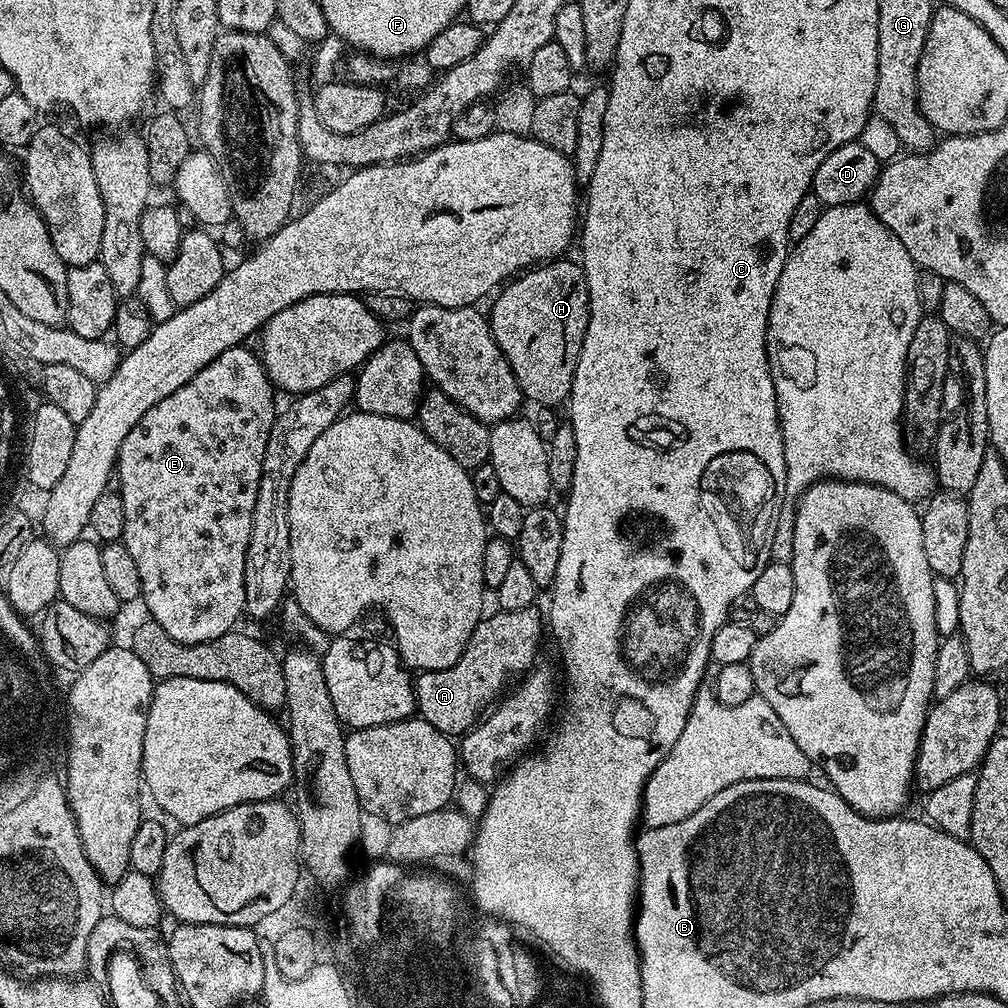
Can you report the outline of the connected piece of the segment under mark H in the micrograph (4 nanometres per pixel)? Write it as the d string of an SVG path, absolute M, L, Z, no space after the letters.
M568 259L550 260L517 275L511 282L505 283L491 301L492 333L506 362L510 362L510 370L514 370L523 399L553 406L560 406L572 395L574 374L588 325L588 287L584 266Z

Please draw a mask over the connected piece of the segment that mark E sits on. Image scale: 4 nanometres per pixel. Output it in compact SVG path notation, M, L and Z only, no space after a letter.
M241 346L218 354L218 358L214 358L214 362L210 362L210 366L206 366L201 372L194 374L194 378L190 378L190 382L186 386L182 386L178 390L174 390L174 394L162 398L162 402L158 402L158 406L150 406L150 410L146 410L146 414L142 414L142 418L134 426L134 430L130 430L130 434L126 434L126 442L122 442L120 457L116 460L116 470L120 472L122 478L122 488L119 494L126 506L126 526L122 543L126 550L130 550L134 562L138 565L138 578L142 578L140 595L142 604L148 607L147 615L154 622L158 622L158 626L162 626L162 630L166 630L166 634L170 634L170 638L174 638L174 642L201 644L202 642L210 642L214 638L222 638L222 634L233 631L237 627L236 619L245 615L244 567L246 566L246 550L254 522L254 502L258 502L258 486L262 478L262 458L266 454L270 430L278 415L277 393L274 391L274 385L268 379L268 371L264 368L261 357L253 349L252 352L248 346Z

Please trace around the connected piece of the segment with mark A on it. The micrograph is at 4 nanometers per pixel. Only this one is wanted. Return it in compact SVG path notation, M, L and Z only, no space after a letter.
M533 606L513 612L496 610L493 616L485 615L474 634L470 634L470 642L466 642L466 650L462 650L462 658L458 658L454 666L446 666L446 670L420 672L414 680L419 719L449 738L463 737L465 732L475 728L497 697L509 687L508 679L527 673L537 663L540 635L546 632L541 609L540 612L538 609Z

